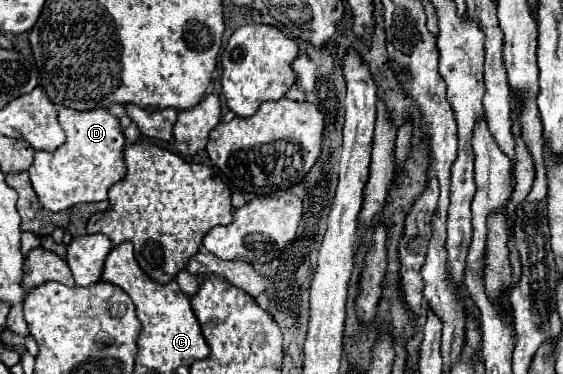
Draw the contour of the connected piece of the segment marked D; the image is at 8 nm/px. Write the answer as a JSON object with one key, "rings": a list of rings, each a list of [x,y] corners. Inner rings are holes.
{"rings":[[[62,107],[62,111],[58,111],[58,121],[66,131],[66,143],[54,153],[36,151],[28,169],[40,205],[48,211],[64,211],[76,203],[104,201],[110,185],[120,181],[126,173],[122,157],[124,135],[118,119],[106,109],[76,111]]]}

